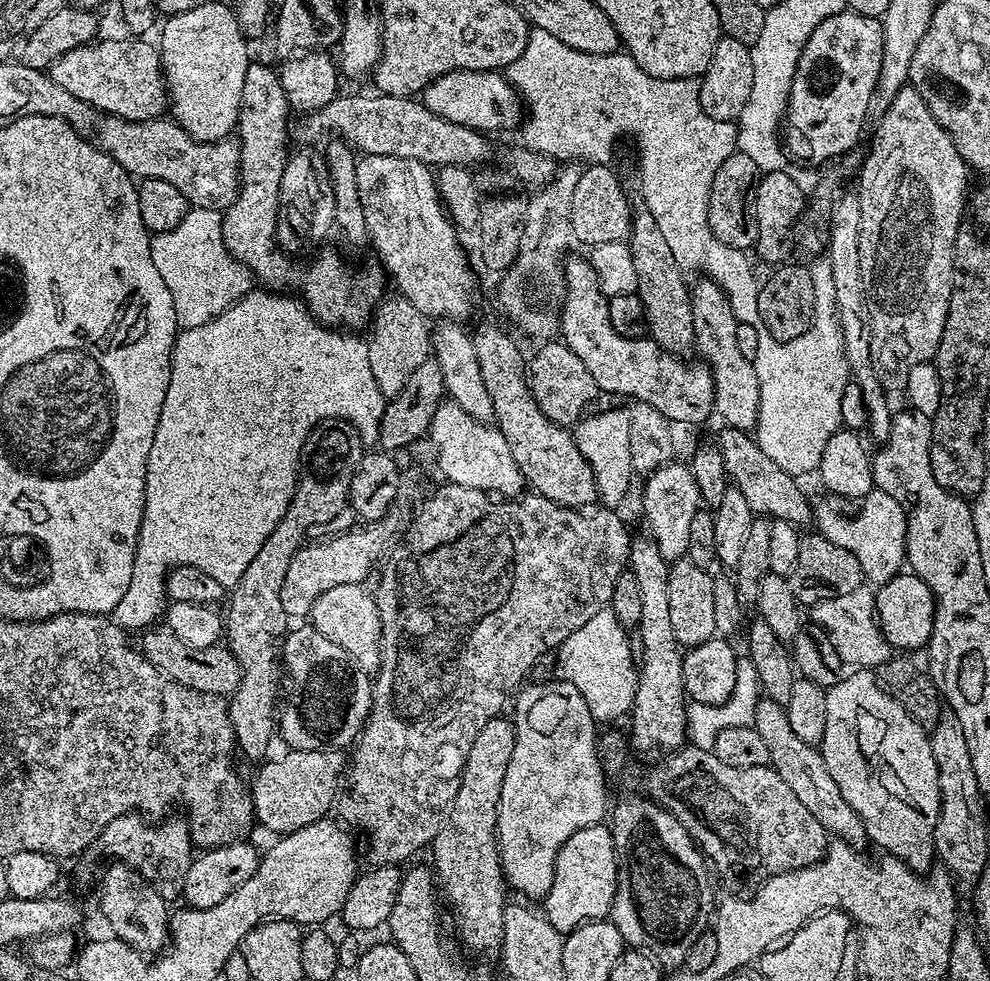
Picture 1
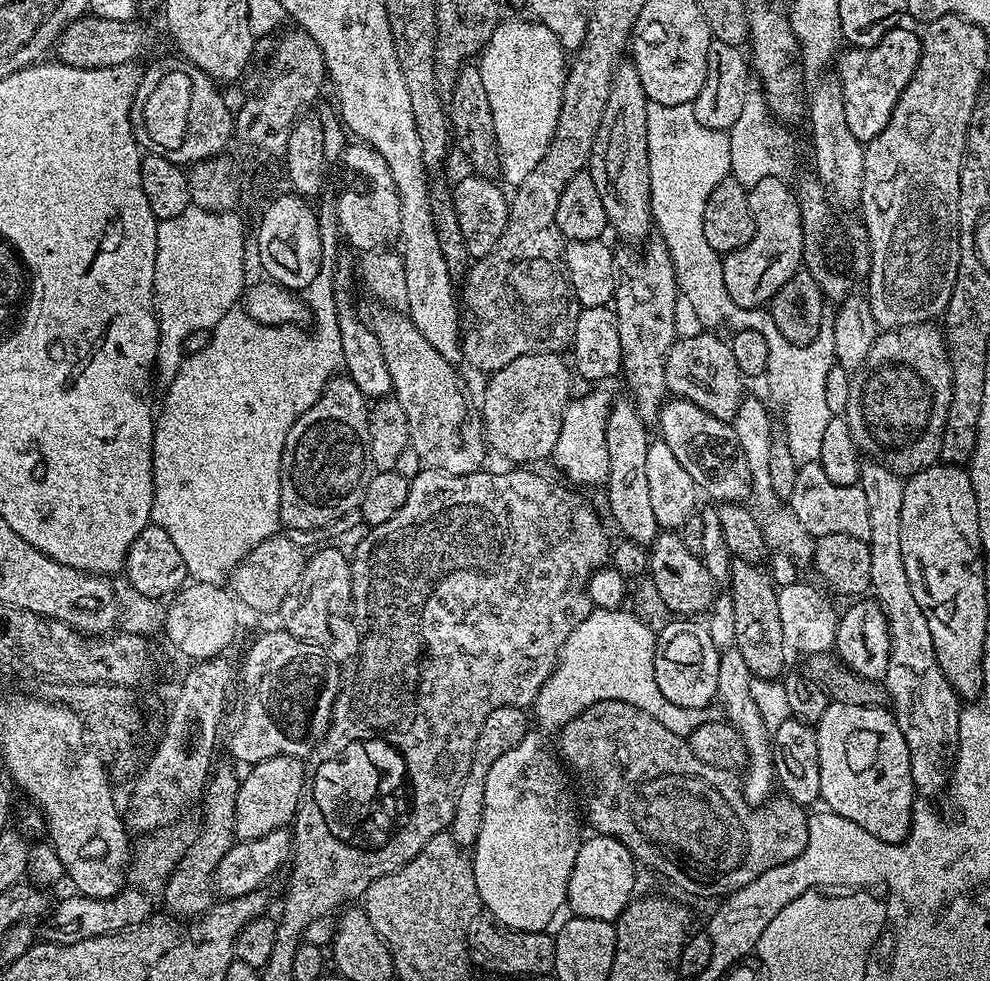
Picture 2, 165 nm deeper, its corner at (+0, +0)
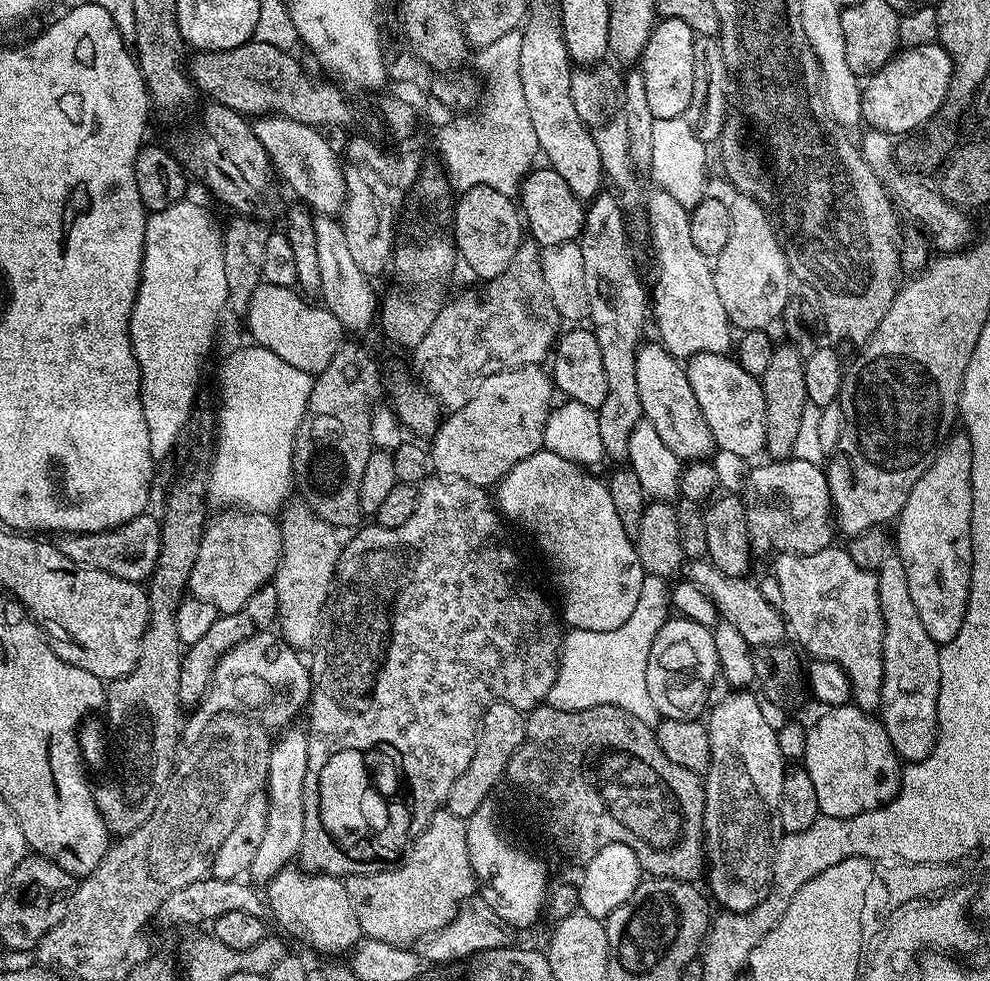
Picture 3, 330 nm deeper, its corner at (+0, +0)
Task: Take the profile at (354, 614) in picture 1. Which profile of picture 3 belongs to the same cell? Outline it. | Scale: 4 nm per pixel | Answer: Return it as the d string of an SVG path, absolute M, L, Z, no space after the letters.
M291 504L283 509L278 520L284 553L280 556L280 566L274 577L276 610L279 635L284 643L297 650L305 650L315 645L322 631L324 609L330 599L326 588L324 592L324 580L335 581L342 544L336 541L337 529L315 516L307 504Z

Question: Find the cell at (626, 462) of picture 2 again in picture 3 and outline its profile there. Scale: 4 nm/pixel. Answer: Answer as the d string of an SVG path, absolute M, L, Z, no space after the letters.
M601 191L587 205L584 215L584 231L580 233L579 246L582 250L582 270L586 270L586 298L588 299L588 320L598 338L602 350L602 370L606 370L606 402L598 409L599 437L602 438L605 457L613 456L616 462L627 457L631 432L642 421L643 408L638 396L637 371L635 358L642 345L640 335L644 332L644 323L650 320L650 292L640 282L636 273L636 264L632 261L632 252L628 249L628 232L624 222L624 208L621 197L615 191Z

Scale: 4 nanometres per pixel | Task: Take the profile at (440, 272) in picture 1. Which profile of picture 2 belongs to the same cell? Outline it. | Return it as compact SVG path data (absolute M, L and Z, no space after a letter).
M352 142L344 149L342 164L360 176L360 185L357 188L345 187L337 199L341 237L360 248L361 253L395 241L400 235L400 196L396 193L390 166L386 166L386 158L382 158L382 154L374 151L369 144Z

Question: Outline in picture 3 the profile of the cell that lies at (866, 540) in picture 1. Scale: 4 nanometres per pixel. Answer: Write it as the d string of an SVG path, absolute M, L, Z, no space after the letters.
M798 459L764 462L748 476L752 504L747 509L748 538L760 552L768 547L780 554L814 554L833 543L834 513L828 490L828 477L819 464Z

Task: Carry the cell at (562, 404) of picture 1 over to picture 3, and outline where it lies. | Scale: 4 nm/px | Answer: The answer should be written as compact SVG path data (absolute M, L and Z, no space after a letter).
M527 364L521 368L511 368L488 376L476 385L469 395L466 406L455 409L452 416L443 421L431 437L430 464L439 475L456 476L471 484L492 486L502 479L518 462L530 458L530 454L541 451L543 428L547 424L550 409L553 407L552 392L554 381L540 364Z

